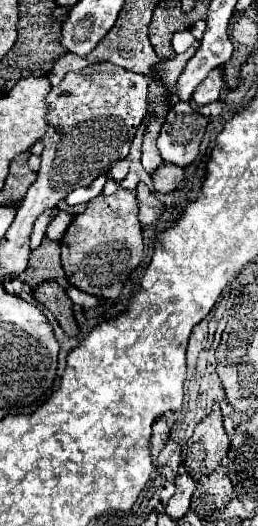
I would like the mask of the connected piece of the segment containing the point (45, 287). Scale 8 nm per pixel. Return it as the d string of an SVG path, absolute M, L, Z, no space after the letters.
M43 283L33 291L33 297L55 315L69 337L79 335L79 327L73 317L73 303L69 301L65 289L61 289L57 283Z

